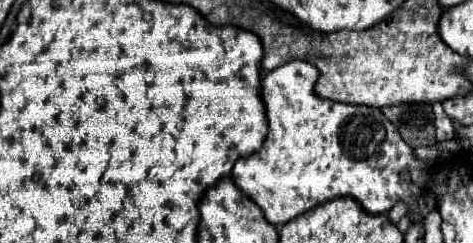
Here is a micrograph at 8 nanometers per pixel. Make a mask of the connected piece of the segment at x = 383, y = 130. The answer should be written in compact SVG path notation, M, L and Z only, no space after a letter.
M296 59L262 77L268 135L260 151L236 161L232 181L252 197L272 225L284 225L336 197L352 197L372 215L388 213L398 201L416 211L420 187L400 177L412 149L380 109L320 99L314 93L318 75L316 67Z

